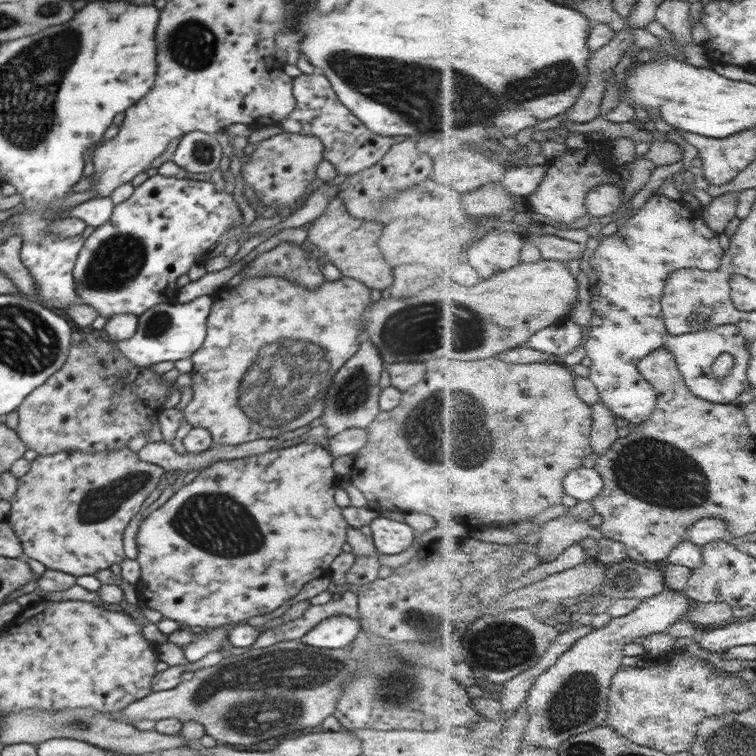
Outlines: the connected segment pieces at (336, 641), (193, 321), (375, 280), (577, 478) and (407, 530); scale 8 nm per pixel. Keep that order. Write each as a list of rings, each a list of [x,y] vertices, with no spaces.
[[[336,615],[323,619],[300,640],[316,649],[344,649],[357,637],[361,628],[358,620]]]
[[[204,295],[186,304],[162,303],[145,310],[138,319],[136,334],[117,342],[117,347],[138,366],[150,367],[158,362],[176,362],[188,358],[202,346],[206,335],[206,321],[214,302],[214,295]]]
[[[336,196],[328,202],[328,207],[322,214],[310,224],[305,243],[306,246],[318,250],[322,256],[320,260],[334,264],[344,277],[359,280],[371,289],[384,290],[392,287],[393,267],[386,262],[385,255],[377,245],[382,230],[384,226],[381,223],[348,214],[343,201]]]
[[[583,466],[568,473],[565,480],[567,494],[578,501],[596,500],[605,489],[606,481],[603,474],[594,466]]]
[[[386,517],[375,518],[369,526],[378,554],[399,554],[412,545],[417,535],[409,523]]]

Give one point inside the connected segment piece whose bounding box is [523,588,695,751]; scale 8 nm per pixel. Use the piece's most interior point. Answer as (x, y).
(571, 698)

